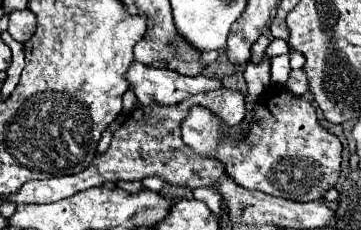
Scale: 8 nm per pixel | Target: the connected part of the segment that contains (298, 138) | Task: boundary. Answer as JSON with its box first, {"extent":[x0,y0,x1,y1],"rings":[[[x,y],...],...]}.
{"extent":[182,87,342,201],"rings":[[[268,87],[260,95],[254,119],[244,127],[244,139],[238,145],[234,143],[232,133],[236,133],[240,125],[230,127],[224,141],[220,137],[222,129],[224,125],[214,113],[208,113],[204,107],[192,107],[182,123],[182,137],[196,153],[220,159],[226,173],[246,189],[256,189],[292,201],[316,201],[336,185],[342,163],[342,143],[336,135],[320,127],[316,109],[294,93]]]}

